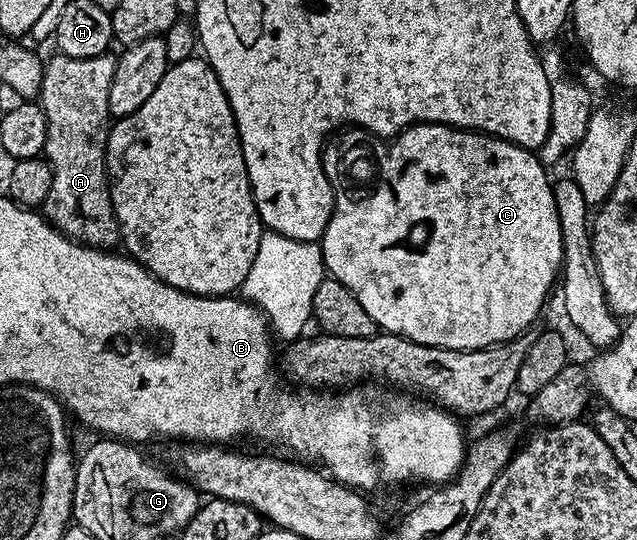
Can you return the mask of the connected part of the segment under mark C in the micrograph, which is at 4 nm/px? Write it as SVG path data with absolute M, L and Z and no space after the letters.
M422 122L416 126L408 126L400 134L396 135L392 141L393 154L389 154L389 162L385 162L385 182L381 182L381 190L377 190L377 194L373 194L373 198L369 198L369 202L361 202L361 206L353 206L353 202L335 202L333 215L327 224L325 235L319 240L328 277L339 280L339 284L346 286L355 296L355 300L359 300L359 304L363 304L367 316L371 316L371 320L375 320L377 327L384 333L398 334L407 340L418 342L419 344L438 346L448 350L486 350L488 346L499 346L502 342L512 342L520 334L526 333L532 327L529 325L540 316L541 309L545 306L545 297L548 296L549 289L552 286L554 289L561 273L561 225L559 224L557 209L555 208L553 182L551 177L549 178L548 172L545 171L548 170L546 163L542 162L534 151L525 150L522 146L516 146L515 143L508 142L502 138L495 138L492 134L482 134L476 130L463 130L455 126L439 126L435 122Z

